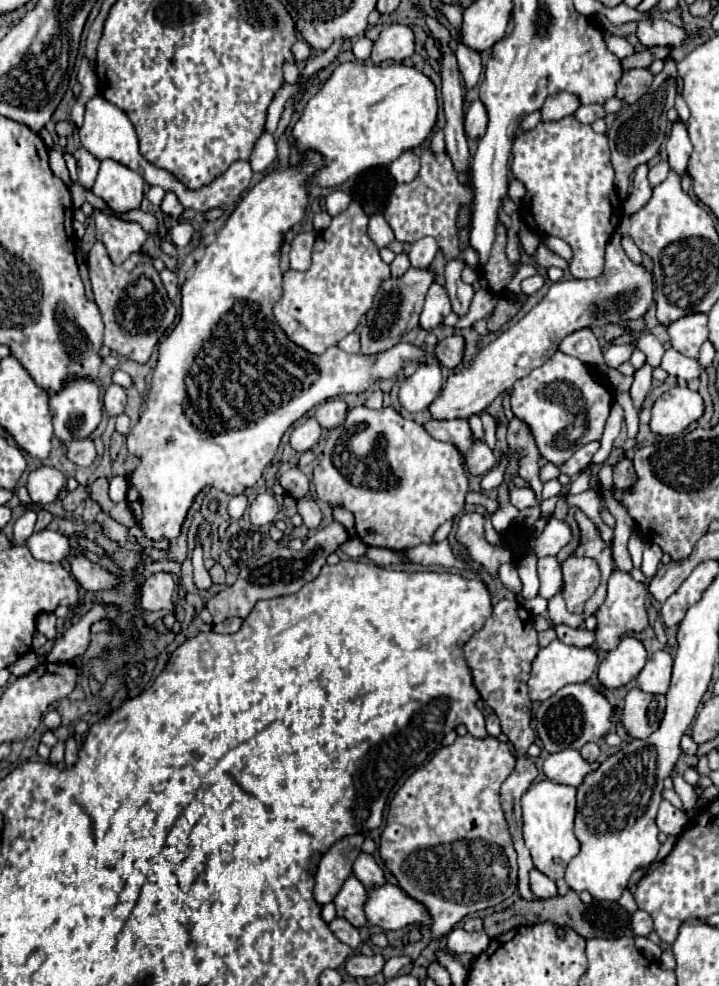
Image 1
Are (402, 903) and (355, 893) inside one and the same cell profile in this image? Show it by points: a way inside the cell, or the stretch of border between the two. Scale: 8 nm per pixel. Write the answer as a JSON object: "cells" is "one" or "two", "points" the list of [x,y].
{"cells":"two","points":[[368,890],[368,900],[366,900],[366,904],[364,904],[364,912],[366,913],[366,918],[368,919],[368,924],[370,926]]}

